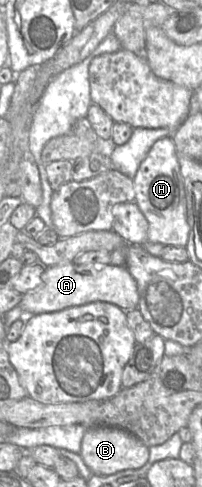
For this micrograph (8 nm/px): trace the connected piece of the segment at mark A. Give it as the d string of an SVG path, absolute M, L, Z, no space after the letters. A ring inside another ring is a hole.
M72 262L46 267L39 288L22 295L20 307L32 315L60 311L91 302L109 302L129 311L138 307L137 283L125 266L111 264L83 264Z

